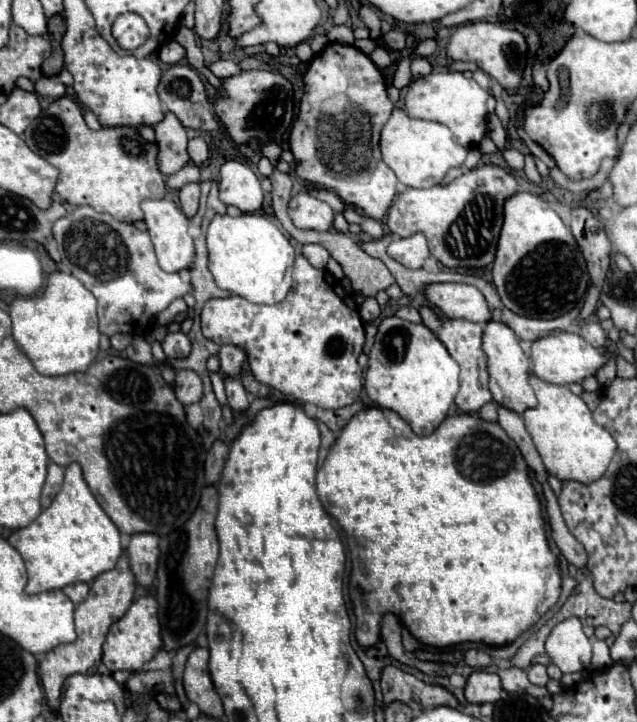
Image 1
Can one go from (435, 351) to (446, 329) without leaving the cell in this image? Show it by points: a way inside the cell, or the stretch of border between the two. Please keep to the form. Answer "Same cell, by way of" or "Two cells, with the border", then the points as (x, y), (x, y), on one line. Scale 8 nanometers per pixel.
Two cells, with the border (421, 322), (432, 331), (438, 341), (444, 344), (452, 359), (460, 366), (459, 391), (455, 398), (454, 407)

